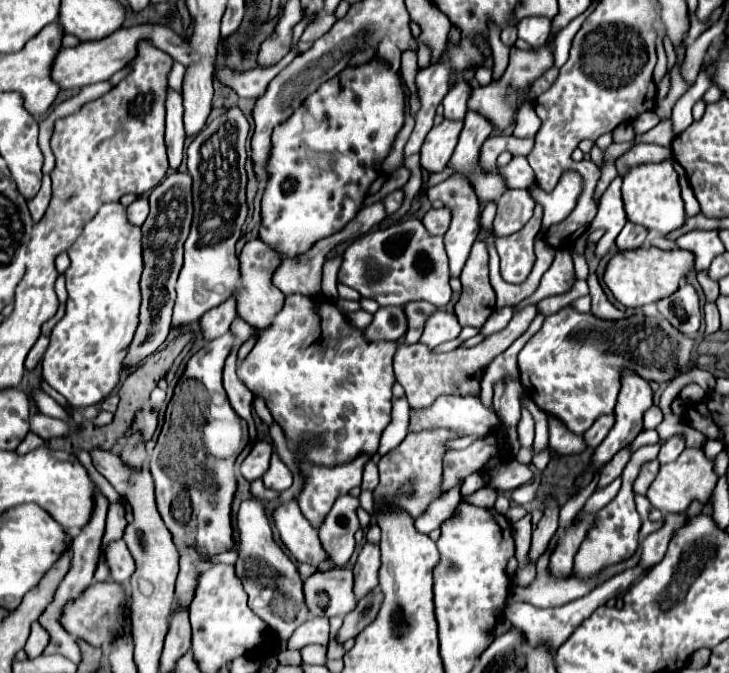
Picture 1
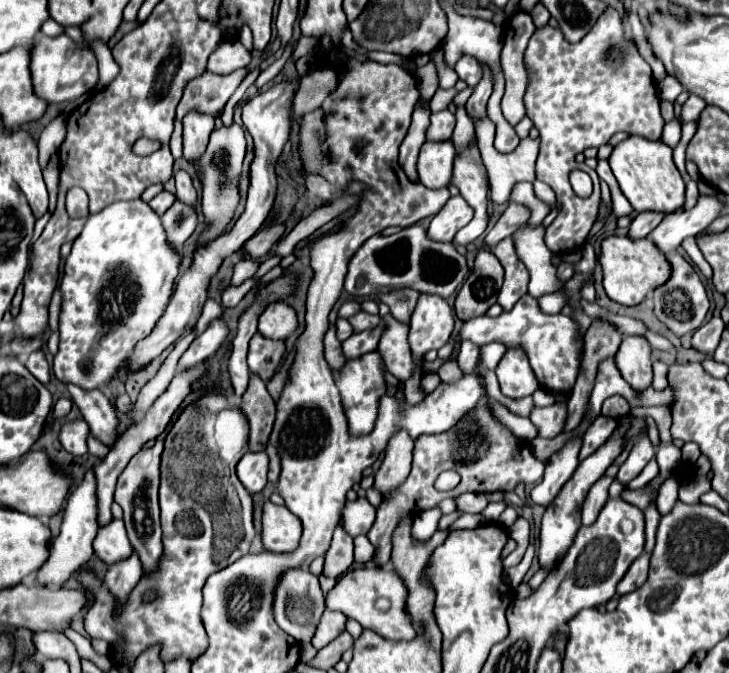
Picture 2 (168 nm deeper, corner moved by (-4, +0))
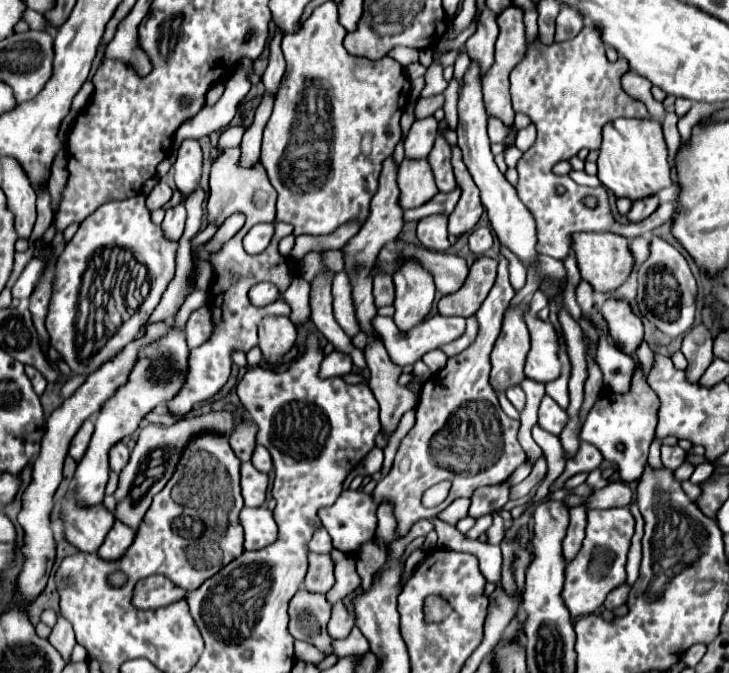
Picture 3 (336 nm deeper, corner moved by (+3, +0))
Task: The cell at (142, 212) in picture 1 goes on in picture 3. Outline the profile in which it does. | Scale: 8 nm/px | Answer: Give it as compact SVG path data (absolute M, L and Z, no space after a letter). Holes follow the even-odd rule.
M159 180L159 184L157 184L157 186L151 190L151 194L147 196L147 208L149 208L149 210L163 208L163 206L171 200L171 196L173 196L173 190L171 190L165 182Z

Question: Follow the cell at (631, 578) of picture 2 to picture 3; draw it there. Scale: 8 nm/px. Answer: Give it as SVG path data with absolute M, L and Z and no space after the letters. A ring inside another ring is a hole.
M623 584L617 590L613 590L613 594L609 594L609 598L605 600L605 608L607 610L615 610L619 606L623 606L627 602L627 594L629 594L629 586Z

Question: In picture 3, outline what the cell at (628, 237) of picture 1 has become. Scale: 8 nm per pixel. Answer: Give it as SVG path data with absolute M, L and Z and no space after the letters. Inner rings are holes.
M657 194L641 198L641 200L635 200L633 208L627 214L627 218L629 218L629 222L641 222L647 216L651 216L657 210L657 206L659 206L659 196Z

